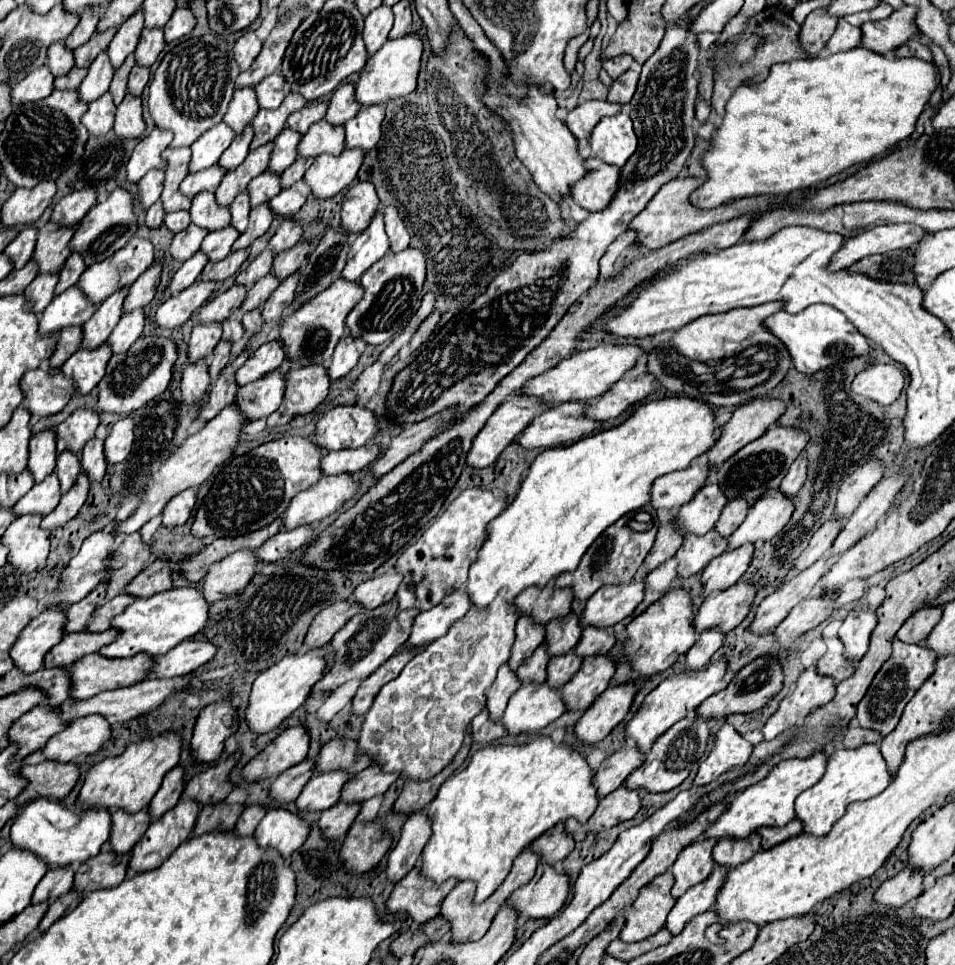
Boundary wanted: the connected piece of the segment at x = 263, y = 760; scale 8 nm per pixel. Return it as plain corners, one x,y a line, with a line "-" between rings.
294,725
284,729
272,743
266,745
242,771
244,779
258,781
284,773
308,755
308,729
304,725

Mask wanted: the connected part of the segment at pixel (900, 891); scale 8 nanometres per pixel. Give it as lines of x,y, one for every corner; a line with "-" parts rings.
906,867
892,879
884,881
882,887
876,891
874,899
888,907
902,907
904,903
908,903
910,899
914,899
922,893
924,875
926,875
926,871

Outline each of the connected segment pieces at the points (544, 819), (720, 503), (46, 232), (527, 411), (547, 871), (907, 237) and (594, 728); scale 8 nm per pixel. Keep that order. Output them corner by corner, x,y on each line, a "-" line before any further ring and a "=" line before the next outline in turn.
538,737
522,745
496,743
478,749
466,769
444,781
428,807
428,815
432,817
432,837
422,853
422,875
434,883
444,883
448,877
456,877
458,881
476,881
478,889
474,903
482,903
502,885
516,855
524,847
568,817
578,817
578,821
584,823
596,811
598,803
594,769
576,749
564,743
556,745
550,737
=
716,483
704,485
684,507
678,509
676,523
684,533
708,533
714,527
714,521
720,519
726,503
728,499
=
44,227
38,231
38,243
34,251
34,261
40,265
40,273
58,273
68,259
70,239
74,235
74,227
=
514,393
514,395
506,397
504,403
502,403
502,405
492,413
492,417
486,421
486,425
484,425
482,431
480,431
480,435
474,437
474,443
472,443
470,453
468,453
468,457
466,457
466,465
472,467
472,469
484,469
484,467
492,465
492,463
498,459
498,455
514,441
514,437
518,437
518,435
526,429
526,425
528,425
536,415
544,413
546,409
548,409
548,407
542,405
538,399
528,399
526,395
516,395
516,393
=
540,861
530,883
514,891
506,905
514,907
520,915
528,915
530,919
554,917
566,903
568,893
570,877
562,869
=
884,223
884,225
872,227
870,231
862,231
854,237
844,239
844,247
836,251
836,255
832,257
832,263
828,263
828,269
838,273
868,255
888,253
894,249
910,249
924,235
926,231
910,223
=
622,683
618,687
608,687
584,711
582,719
576,723
576,737
582,743
590,745
602,741
620,721
624,721
638,691
640,685
636,683

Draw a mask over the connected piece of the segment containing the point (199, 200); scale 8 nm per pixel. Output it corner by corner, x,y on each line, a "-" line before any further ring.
202,191
192,201
190,217
196,225
208,231
214,231
214,229
230,225
230,207
218,207
214,193

